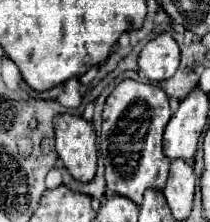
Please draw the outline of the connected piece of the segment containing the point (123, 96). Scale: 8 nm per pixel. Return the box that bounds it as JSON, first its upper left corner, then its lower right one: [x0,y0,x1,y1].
[99,79,171,205]

